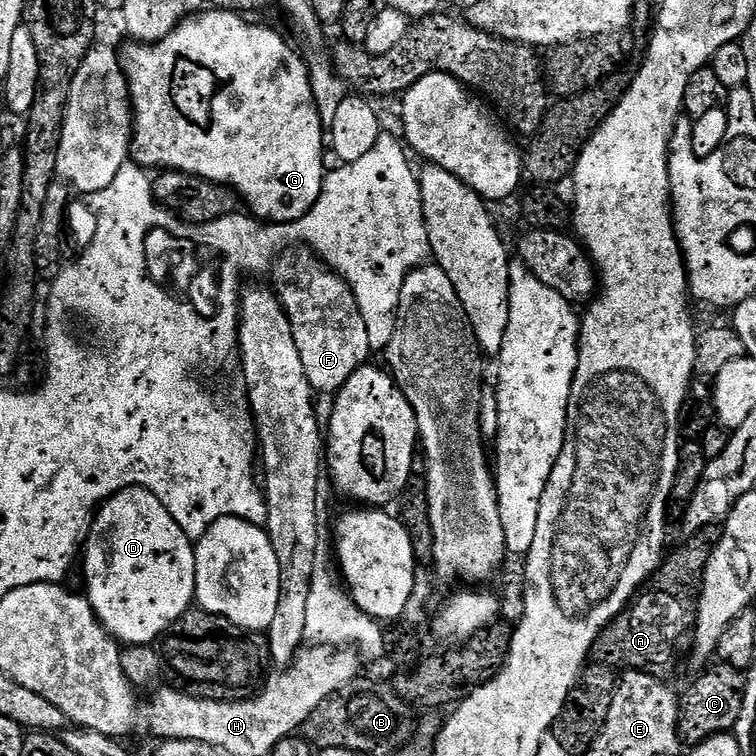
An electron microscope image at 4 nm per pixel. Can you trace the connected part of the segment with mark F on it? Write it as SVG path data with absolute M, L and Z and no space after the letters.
M303 246L285 248L272 261L271 276L274 291L290 318L294 346L298 346L298 358L302 358L302 370L306 370L313 393L339 392L350 374L365 367L369 363L368 355L374 352L352 287L311 248Z

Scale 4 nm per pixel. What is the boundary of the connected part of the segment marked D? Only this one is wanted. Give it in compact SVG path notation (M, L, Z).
M124 488L99 505L88 539L82 545L84 584L90 606L104 628L124 646L155 645L168 627L185 619L196 599L196 549L194 541L174 522L170 510L145 488Z

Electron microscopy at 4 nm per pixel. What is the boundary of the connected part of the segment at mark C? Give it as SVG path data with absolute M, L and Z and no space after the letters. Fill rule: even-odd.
M716 662L701 672L704 673L685 690L684 696L682 692L679 697L680 713L676 729L681 741L688 746L701 744L712 736L728 734L735 729L742 714L744 691L748 685L747 675L741 669L729 664Z

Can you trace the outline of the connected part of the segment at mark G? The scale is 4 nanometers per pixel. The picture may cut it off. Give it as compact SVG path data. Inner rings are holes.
M213 8L193 14L174 29L165 40L155 44L128 42L122 48L124 74L128 77L128 95L130 112L134 119L130 124L129 155L140 167L152 170L158 166L169 171L190 173L204 177L216 184L226 185L240 196L241 201L257 219L269 223L292 223L304 217L318 200L321 186L324 184L324 148L326 152L326 130L321 122L317 108L313 104L313 92L310 90L308 65L303 57L274 30L258 26L239 13Z

